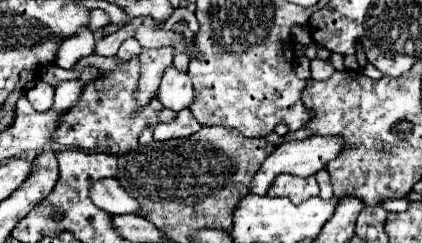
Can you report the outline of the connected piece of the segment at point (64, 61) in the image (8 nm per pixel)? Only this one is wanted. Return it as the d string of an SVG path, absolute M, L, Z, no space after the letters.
M83 29L79 37L71 37L71 39L65 39L57 51L57 59L55 59L55 65L59 65L61 69L73 69L75 63L81 59L81 57L87 57L91 55L95 49L95 43L93 43L93 33L91 29Z

